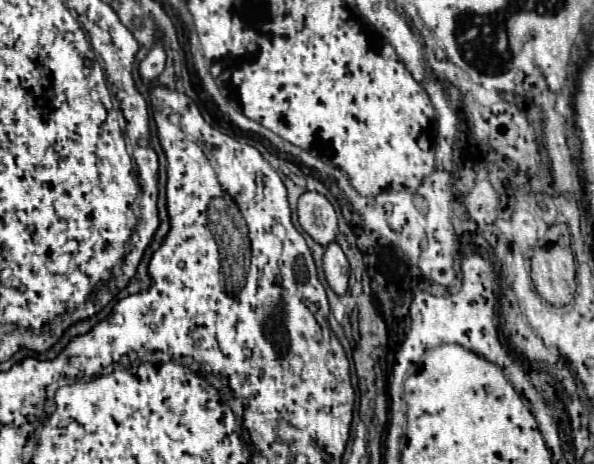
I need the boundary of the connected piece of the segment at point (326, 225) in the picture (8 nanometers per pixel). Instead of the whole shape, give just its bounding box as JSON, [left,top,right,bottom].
[298,191,338,245]

